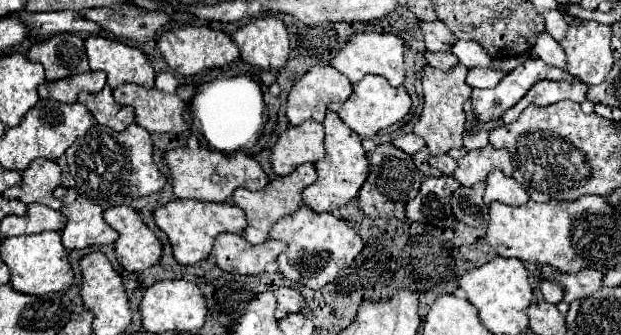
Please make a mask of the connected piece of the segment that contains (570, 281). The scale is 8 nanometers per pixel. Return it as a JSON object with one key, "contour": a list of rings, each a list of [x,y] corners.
{"contour":[[[583,268],[579,274],[561,274],[557,282],[565,290],[565,302],[573,302],[597,292],[597,288],[601,288],[601,276],[595,268]]]}

